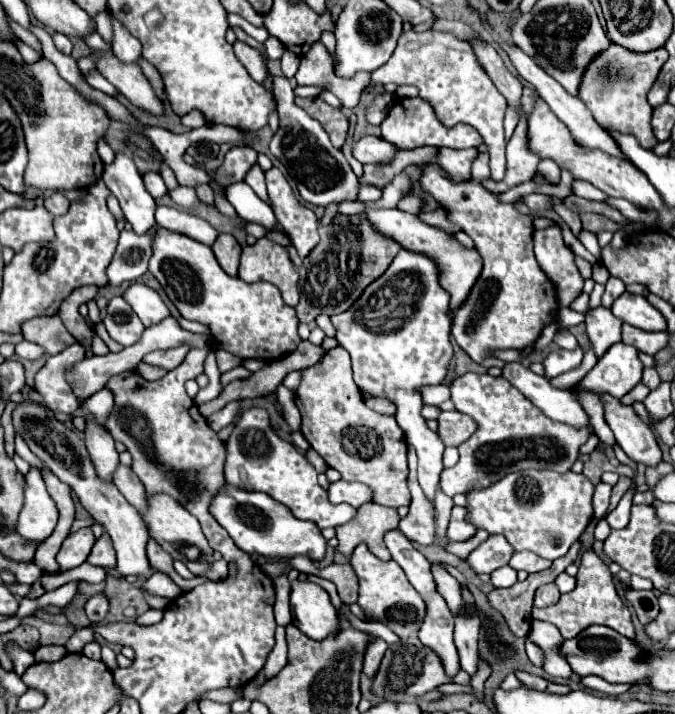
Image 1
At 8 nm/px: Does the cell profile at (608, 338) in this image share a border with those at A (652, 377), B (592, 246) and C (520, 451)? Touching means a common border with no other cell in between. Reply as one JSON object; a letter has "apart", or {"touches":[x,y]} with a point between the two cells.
{"A":"apart","B":"apart","C":"apart"}

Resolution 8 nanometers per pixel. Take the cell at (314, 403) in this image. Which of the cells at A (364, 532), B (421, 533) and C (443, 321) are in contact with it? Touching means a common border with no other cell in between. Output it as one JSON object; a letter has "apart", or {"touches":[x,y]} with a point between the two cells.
{"A":{"touches":[384,505]},"B":{"touches":[407,475]},"C":{"touches":[352,371]}}

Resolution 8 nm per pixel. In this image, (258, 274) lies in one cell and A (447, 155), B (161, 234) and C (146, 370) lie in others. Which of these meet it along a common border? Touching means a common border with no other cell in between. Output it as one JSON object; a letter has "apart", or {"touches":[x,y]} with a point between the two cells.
{"A":"apart","B":{"touches":[269,283]},"C":"apart"}

